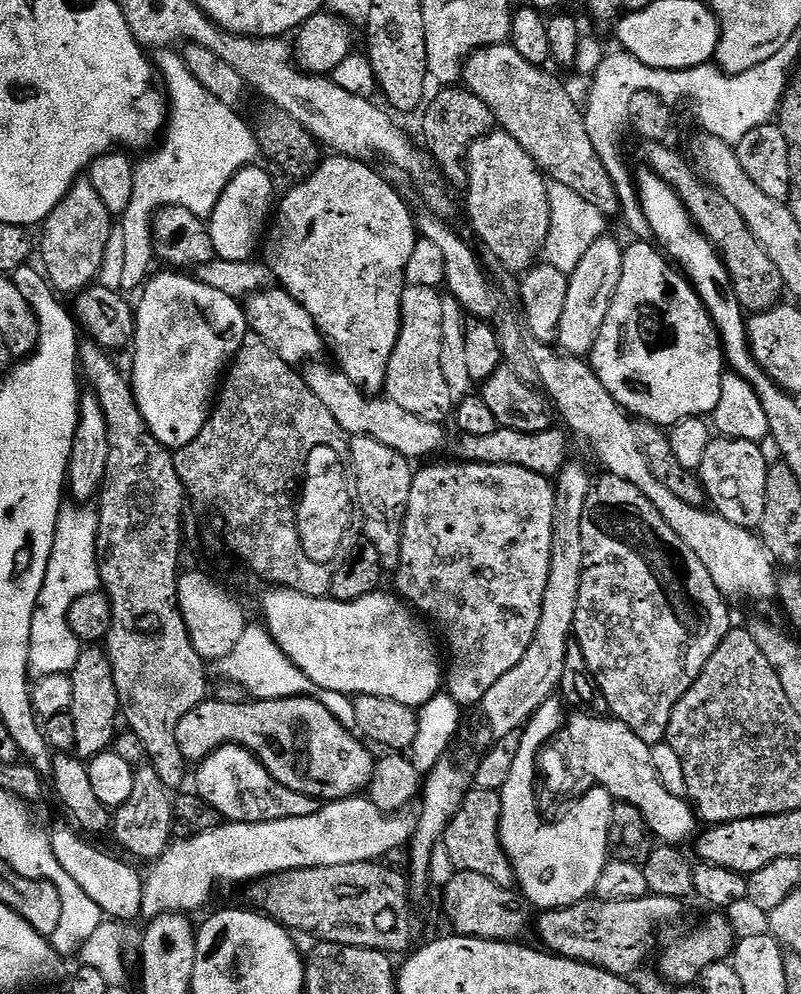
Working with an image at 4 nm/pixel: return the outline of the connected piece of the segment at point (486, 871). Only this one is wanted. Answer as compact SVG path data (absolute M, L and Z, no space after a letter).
M473 787L465 794L461 808L454 814L445 830L442 847L450 854L450 862L456 872L482 874L482 878L490 878L490 882L498 882L498 886L515 889L516 872L500 837L501 818L502 798L499 792Z

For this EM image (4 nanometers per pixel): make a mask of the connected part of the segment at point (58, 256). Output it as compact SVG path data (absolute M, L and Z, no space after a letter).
M86 178L75 180L44 221L44 237L38 240L38 256L44 259L43 271L57 293L75 294L97 283L113 225L114 218L94 186Z

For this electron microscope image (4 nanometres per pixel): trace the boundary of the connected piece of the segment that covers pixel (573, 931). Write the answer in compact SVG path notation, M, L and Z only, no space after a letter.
M647 894L637 900L580 900L565 908L541 911L534 920L534 936L547 951L567 960L581 960L615 976L635 977L635 972L657 951L660 932L676 928L684 916L684 900Z

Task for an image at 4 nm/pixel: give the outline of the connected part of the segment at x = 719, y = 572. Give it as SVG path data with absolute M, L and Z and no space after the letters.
M532 342L529 343L529 350L531 357L534 358L535 369L538 370L539 387L550 401L551 407L557 413L560 411L567 431L572 434L577 432L592 447L593 454L600 459L604 466L603 471L607 475L622 478L626 482L630 482L630 486L638 486L638 490L642 490L642 494L646 494L646 498L658 510L658 514L662 514L662 518L666 518L670 530L674 530L674 534L678 534L678 538L682 538L682 542L686 542L695 563L706 571L708 577L714 578L718 590L728 598L753 596L756 600L773 599L775 601L778 596L778 565L770 554L770 550L764 545L764 541L753 529L734 526L734 522L726 522L726 518L722 518L715 510L687 504L685 500L678 498L678 494L670 494L670 490L666 490L666 486L662 486L662 482L654 474L654 470L638 442L637 425L634 423L633 417L621 408L619 402L610 394L610 390L606 390L606 386L602 386L591 363L579 356L565 355L551 344Z

